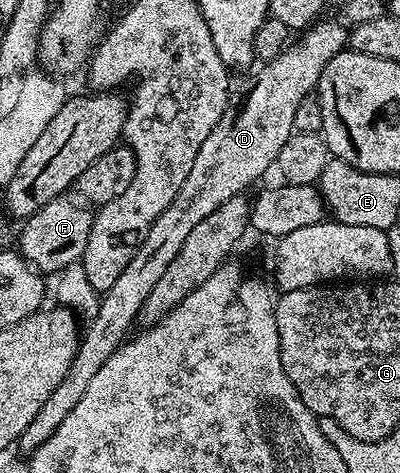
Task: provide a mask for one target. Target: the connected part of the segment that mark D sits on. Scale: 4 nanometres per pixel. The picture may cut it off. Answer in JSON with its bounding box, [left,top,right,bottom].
[19,17,349,453]

